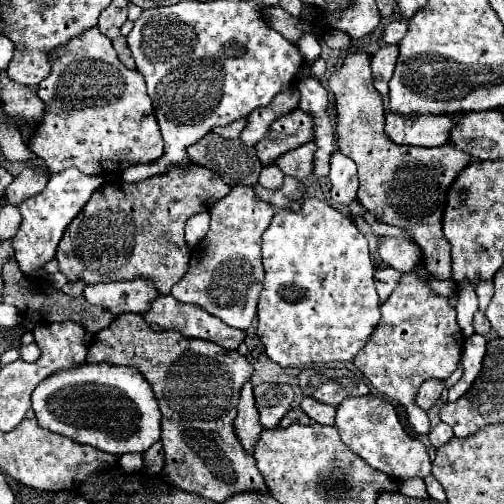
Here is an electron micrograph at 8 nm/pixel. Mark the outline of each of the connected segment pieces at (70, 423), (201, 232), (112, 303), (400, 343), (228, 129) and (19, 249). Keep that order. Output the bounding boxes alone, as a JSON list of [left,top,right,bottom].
[[32,363,162,455],[186,213,210,247],[84,277,160,315],[354,273,464,435],[214,119,246,139],[14,169,104,275]]

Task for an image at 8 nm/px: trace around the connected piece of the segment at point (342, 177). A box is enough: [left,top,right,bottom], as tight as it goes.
[330,151,358,205]

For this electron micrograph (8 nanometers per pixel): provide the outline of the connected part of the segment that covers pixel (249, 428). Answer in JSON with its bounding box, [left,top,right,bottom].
[234,381,264,455]

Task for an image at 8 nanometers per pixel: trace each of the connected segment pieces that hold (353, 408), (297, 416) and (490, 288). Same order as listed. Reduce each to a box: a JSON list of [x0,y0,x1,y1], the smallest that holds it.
[[336,395,432,481],[278,411,312,427],[476,281,494,311]]

